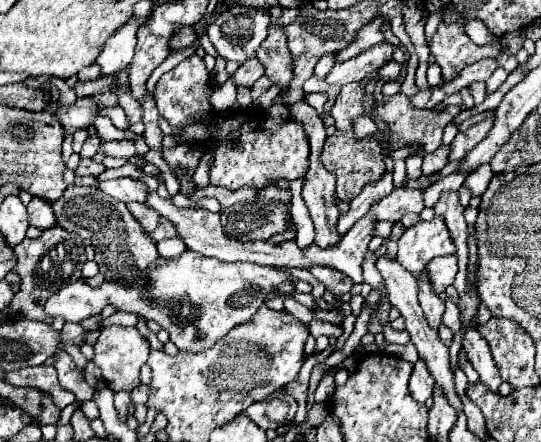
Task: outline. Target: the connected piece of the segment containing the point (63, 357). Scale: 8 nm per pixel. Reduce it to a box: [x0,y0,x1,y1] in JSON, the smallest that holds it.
[52,350,96,402]

